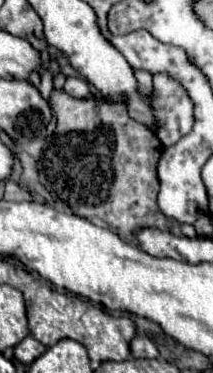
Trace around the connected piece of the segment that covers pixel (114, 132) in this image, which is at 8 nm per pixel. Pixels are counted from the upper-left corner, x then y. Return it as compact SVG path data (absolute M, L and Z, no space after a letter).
M54 90L50 106L58 118L50 146L38 160L42 186L56 198L68 204L72 214L80 218L100 218L116 226L120 236L128 238L142 226L156 226L180 234L180 224L166 218L156 202L158 176L156 166L160 160L160 140L156 134L132 120L124 104L78 100L66 96L64 90Z

